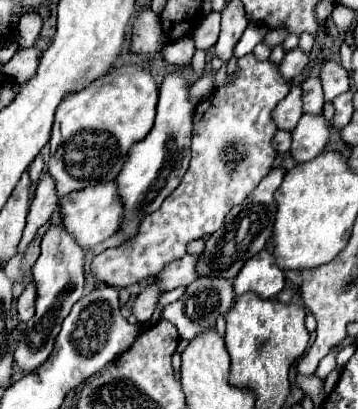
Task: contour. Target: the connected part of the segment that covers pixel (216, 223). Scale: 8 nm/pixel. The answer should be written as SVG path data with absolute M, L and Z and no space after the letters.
M245 55L237 65L239 75L195 107L191 163L179 187L155 213L143 219L137 237L123 247L113 247L93 257L91 273L99 283L129 287L145 277L157 277L169 261L185 255L189 241L217 231L231 207L245 201L271 171L277 157L277 151L271 147L273 133L277 131L271 111L289 93L289 83L281 79L277 65L271 61L257 61L253 55Z

